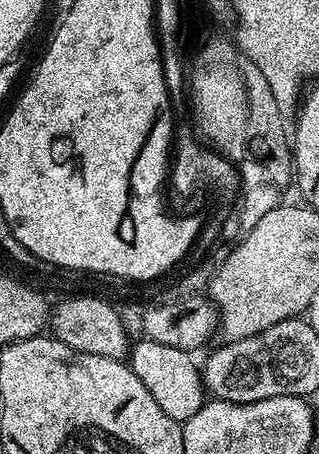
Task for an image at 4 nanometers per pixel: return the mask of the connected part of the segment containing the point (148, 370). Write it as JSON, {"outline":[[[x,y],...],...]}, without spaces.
{"outline":[[[149,340],[135,341],[130,347],[128,355],[128,365],[134,371],[134,375],[141,380],[144,388],[148,388],[148,392],[152,392],[152,400],[156,400],[156,404],[160,404],[160,408],[164,408],[164,413],[172,416],[172,420],[176,420],[180,424],[189,420],[192,416],[196,416],[198,409],[204,405],[204,387],[202,371],[199,363],[194,363],[187,351],[180,348],[168,348],[168,344],[156,344]]]}

